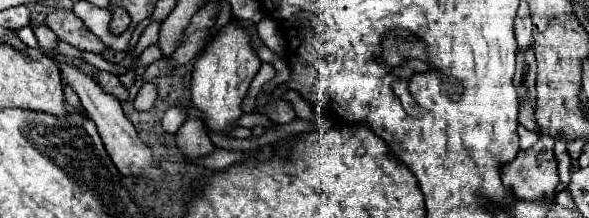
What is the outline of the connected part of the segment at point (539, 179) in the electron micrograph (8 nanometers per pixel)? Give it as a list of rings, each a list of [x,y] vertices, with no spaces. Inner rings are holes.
[[[539,132],[539,142],[533,144],[527,150],[519,150],[515,160],[503,164],[501,172],[501,182],[505,188],[509,188],[517,198],[523,200],[541,200],[541,198],[551,198],[557,194],[557,184],[559,184],[559,176],[557,176],[557,162],[553,156],[553,136],[541,134]]]

